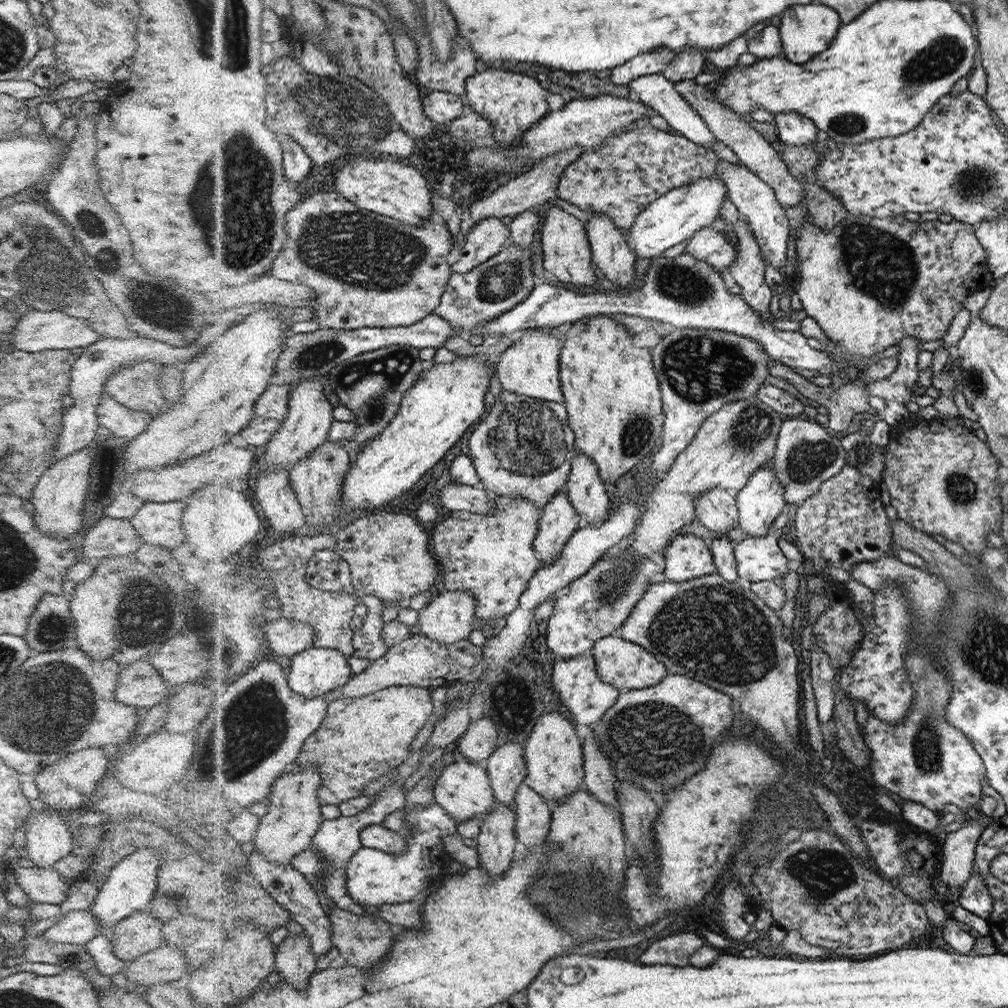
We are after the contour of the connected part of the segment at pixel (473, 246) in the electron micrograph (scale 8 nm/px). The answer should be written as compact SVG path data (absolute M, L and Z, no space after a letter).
M484 218L473 226L462 248L461 260L453 265L455 272L466 274L498 255L510 240L511 229L498 218Z

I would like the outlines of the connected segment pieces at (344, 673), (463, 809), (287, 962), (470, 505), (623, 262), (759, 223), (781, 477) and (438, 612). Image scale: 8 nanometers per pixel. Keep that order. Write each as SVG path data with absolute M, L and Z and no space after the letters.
M312 647L292 660L290 685L306 700L323 699L328 693L346 687L356 676L351 658L338 649Z
M462 759L446 767L435 785L435 800L460 822L464 822L474 816L482 819L497 806L493 796L492 781L484 763L473 763L468 759Z
M290 933L277 949L278 972L296 988L308 988L313 976L320 968L311 936L303 933Z
M450 481L445 489L440 492L436 490L436 496L442 500L448 509L452 512L468 512L487 515L493 513L493 497L488 495L488 491L480 490L476 487L466 486Z
M591 214L586 228L600 275L622 288L630 286L634 282L637 254L629 246L627 237L623 237L620 228L608 216Z
M721 160L716 168L728 189L729 196L727 198L736 206L739 214L744 214L748 218L751 232L756 238L760 251L764 253L764 262L766 260L775 269L784 266L790 229L788 218L785 216L786 209L777 200L774 190L740 163Z
M786 417L777 438L776 455L772 462L779 483L784 485L786 502L798 506L815 496L823 482L840 472L847 464L847 452L840 436L830 435L820 423L810 421L807 417Z
M440 589L436 598L421 610L417 630L446 644L460 642L472 632L477 600L470 591Z

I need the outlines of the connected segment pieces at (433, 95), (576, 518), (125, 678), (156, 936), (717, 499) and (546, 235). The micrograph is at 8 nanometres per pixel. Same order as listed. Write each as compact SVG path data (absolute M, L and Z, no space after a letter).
M432 91L425 100L425 111L437 123L452 122L462 116L462 96L451 92Z
M565 490L553 496L542 509L542 519L533 547L542 564L553 563L580 526L580 513Z
M143 657L121 670L115 698L126 706L150 710L164 702L171 689L148 657Z
M148 909L135 912L117 922L111 939L114 956L130 962L156 950L164 943L163 924Z
M718 487L697 496L696 511L695 518L718 535L727 534L740 515L736 498Z
M558 206L544 212L543 222L540 225L542 238L542 252L544 253L543 266L554 273L560 283L576 284L576 286L591 286L596 280L592 270L592 256L590 246L586 240L586 232L582 228L582 222L574 218L572 214L564 212Z

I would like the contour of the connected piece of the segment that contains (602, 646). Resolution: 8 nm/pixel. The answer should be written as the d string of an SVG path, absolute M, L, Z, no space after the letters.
M610 635L597 640L594 645L592 656L597 662L597 673L605 684L613 685L614 688L624 691L650 688L659 684L669 675L662 661L634 641L624 640L622 637Z

